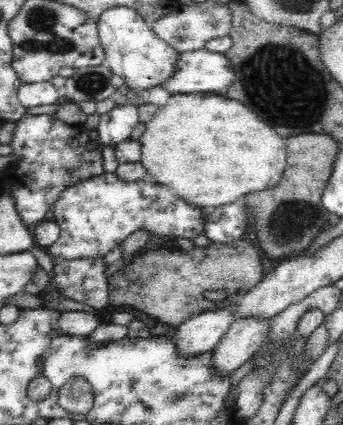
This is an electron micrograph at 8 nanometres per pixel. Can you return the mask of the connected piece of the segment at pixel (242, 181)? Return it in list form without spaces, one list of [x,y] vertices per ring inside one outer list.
[[[196,93],[196,94],[176,94],[170,96],[163,106],[158,108],[158,111],[153,115],[153,118],[146,123],[145,132],[140,137],[141,143],[141,162],[144,167],[154,175],[158,183],[170,187],[172,193],[176,193],[178,197],[189,203],[192,206],[202,207],[220,207],[227,203],[236,201],[240,195],[252,193],[252,191],[260,191],[260,189],[268,189],[274,187],[276,183],[280,183],[286,167],[286,149],[284,149],[284,139],[278,137],[274,133],[272,127],[268,127],[264,121],[260,121],[252,111],[248,111],[242,103],[234,101],[234,99],[224,99],[220,95],[212,95],[212,93]]]

